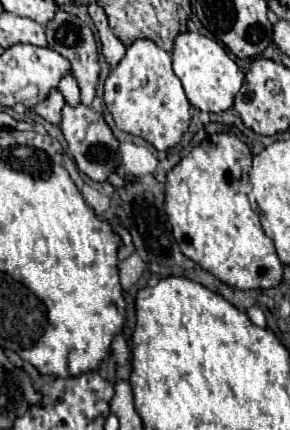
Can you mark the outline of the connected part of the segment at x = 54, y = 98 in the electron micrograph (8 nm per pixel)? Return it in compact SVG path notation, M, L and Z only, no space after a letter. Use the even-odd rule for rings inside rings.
M53 89L47 99L43 99L41 103L37 103L37 105L33 107L33 111L35 111L37 115L41 115L43 119L47 119L49 123L59 125L63 105L65 105L65 99L63 99L61 91L59 91L59 89Z

